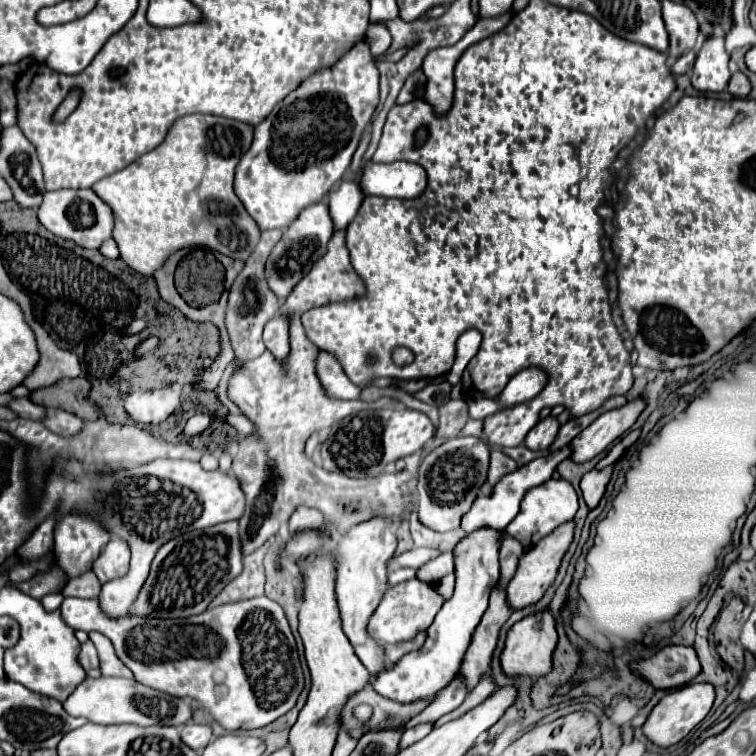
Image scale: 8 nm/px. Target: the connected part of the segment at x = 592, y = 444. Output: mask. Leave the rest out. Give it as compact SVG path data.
M634 400L618 410L610 410L602 414L598 420L594 420L594 424L584 428L582 434L578 434L570 442L570 450L572 450L570 460L574 464L584 464L594 456L602 454L636 422L642 410L644 410L644 402Z

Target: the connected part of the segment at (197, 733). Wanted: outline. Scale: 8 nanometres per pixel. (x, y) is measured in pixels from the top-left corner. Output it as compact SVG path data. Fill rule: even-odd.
M190 722L182 728L182 742L188 744L196 752L202 752L210 740L212 740L212 728L210 726Z

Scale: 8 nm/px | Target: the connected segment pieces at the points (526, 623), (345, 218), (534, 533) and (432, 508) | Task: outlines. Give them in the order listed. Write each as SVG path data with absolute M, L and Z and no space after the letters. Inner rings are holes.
M550 612L542 616L528 616L512 626L506 638L506 648L500 654L500 666L506 676L528 676L528 678L542 678L552 670L552 652L556 648L556 628L554 618Z
M342 180L338 190L330 192L328 204L330 214L334 216L334 230L346 228L354 220L363 197L359 184L352 180Z
M552 478L552 480L532 488L530 492L526 492L526 496L522 498L522 504L520 504L520 512L508 524L506 534L514 536L526 550L530 550L544 536L554 532L560 524L564 524L566 520L572 520L576 516L576 510L578 510L578 496L576 496L576 490L572 488L572 484L566 480L554 480Z
M458 436L436 450L432 450L418 470L418 494L420 494L420 522L432 530L446 532L460 526L462 516L470 510L478 488L486 480L490 448L476 436ZM458 490L458 492L456 492Z

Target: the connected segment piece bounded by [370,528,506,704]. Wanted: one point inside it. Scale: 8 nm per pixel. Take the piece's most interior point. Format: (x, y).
(419, 675)

